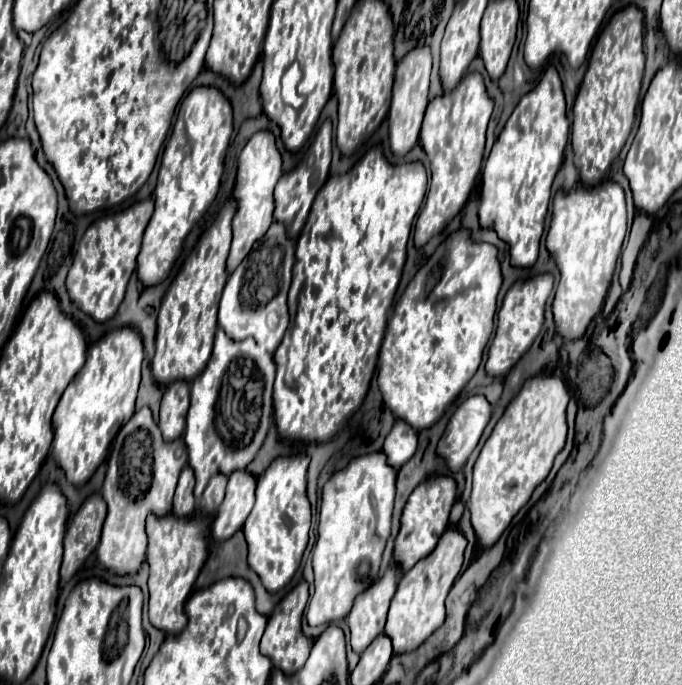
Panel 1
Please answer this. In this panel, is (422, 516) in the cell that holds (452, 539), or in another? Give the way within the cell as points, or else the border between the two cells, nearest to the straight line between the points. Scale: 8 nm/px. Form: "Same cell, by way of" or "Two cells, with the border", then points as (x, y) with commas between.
Two cells, with the border (400, 575), (409, 572), (419, 560), (429, 556), (438, 546), (439, 540), (448, 530), (449, 526)

